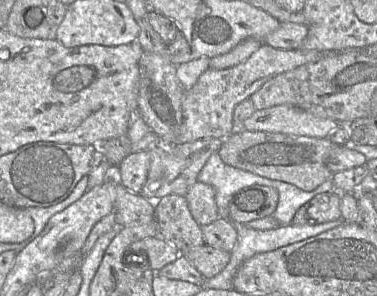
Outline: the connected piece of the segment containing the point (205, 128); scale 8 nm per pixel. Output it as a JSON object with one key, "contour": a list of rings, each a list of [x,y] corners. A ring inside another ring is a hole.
{"contour":[[[264,43],[245,62],[216,70],[209,67],[199,80],[185,90],[182,104],[182,123],[174,144],[183,144],[206,138],[226,138],[236,128],[233,123],[235,107],[247,100],[273,76],[291,71],[304,64],[316,62],[331,52],[319,50],[283,50]]]}

